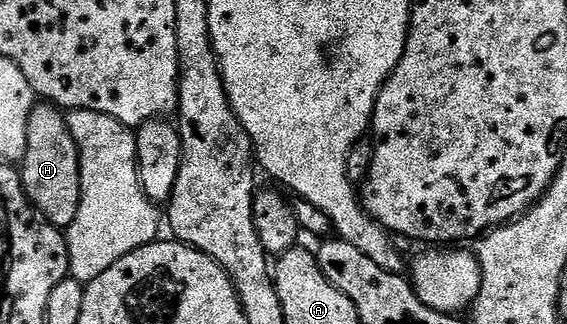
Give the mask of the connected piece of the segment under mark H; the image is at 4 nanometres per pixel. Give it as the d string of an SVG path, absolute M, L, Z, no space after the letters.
M52 104L34 105L25 120L25 154L19 173L29 202L57 229L68 229L75 220L81 199L81 168L66 115Z

